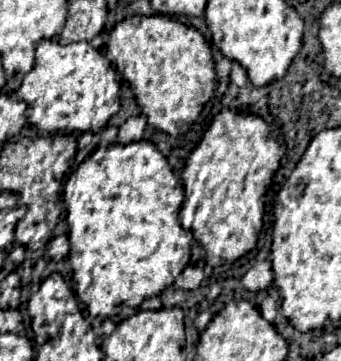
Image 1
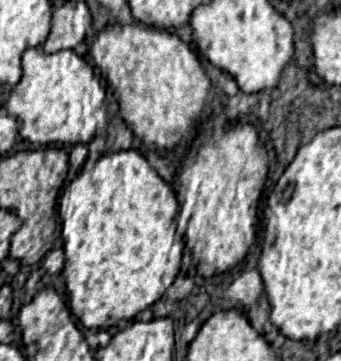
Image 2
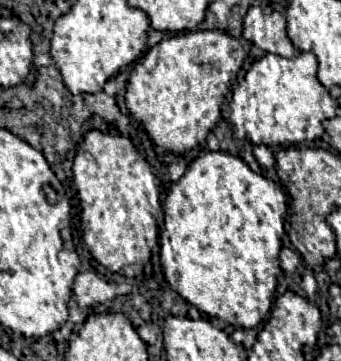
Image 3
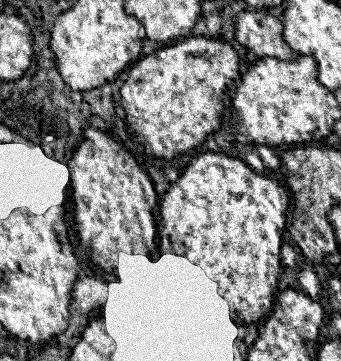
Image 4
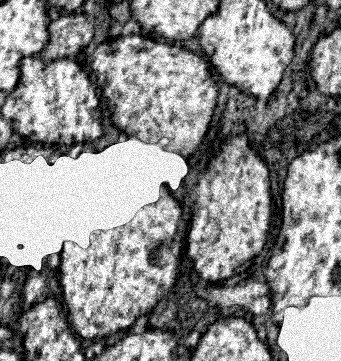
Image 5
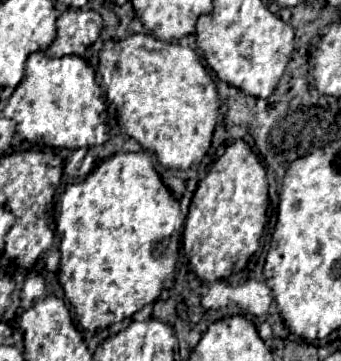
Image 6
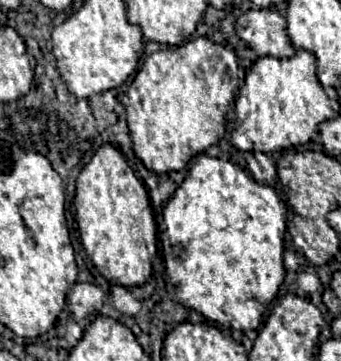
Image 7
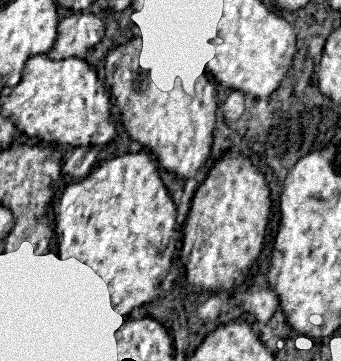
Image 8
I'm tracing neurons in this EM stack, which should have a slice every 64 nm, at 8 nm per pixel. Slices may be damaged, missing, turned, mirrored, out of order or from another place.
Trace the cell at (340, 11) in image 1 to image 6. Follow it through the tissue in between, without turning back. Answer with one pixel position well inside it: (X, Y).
(340, 59)

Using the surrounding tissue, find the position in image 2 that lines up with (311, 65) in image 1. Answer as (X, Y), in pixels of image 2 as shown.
(302, 70)

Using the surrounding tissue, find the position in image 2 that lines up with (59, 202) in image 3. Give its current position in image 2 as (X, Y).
(278, 201)

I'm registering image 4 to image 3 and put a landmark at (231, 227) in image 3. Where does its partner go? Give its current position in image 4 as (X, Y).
(233, 222)

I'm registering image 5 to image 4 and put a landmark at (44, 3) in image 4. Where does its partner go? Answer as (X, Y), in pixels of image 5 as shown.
(300, 15)

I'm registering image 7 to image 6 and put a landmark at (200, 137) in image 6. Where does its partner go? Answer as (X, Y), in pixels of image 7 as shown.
(144, 138)

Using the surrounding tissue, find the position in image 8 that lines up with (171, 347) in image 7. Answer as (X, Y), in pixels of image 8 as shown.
(164, 344)

